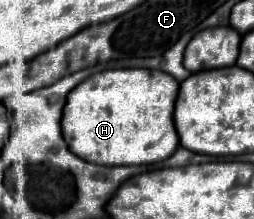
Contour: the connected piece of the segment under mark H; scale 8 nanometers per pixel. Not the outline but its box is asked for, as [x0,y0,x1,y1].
[62,68,180,166]

